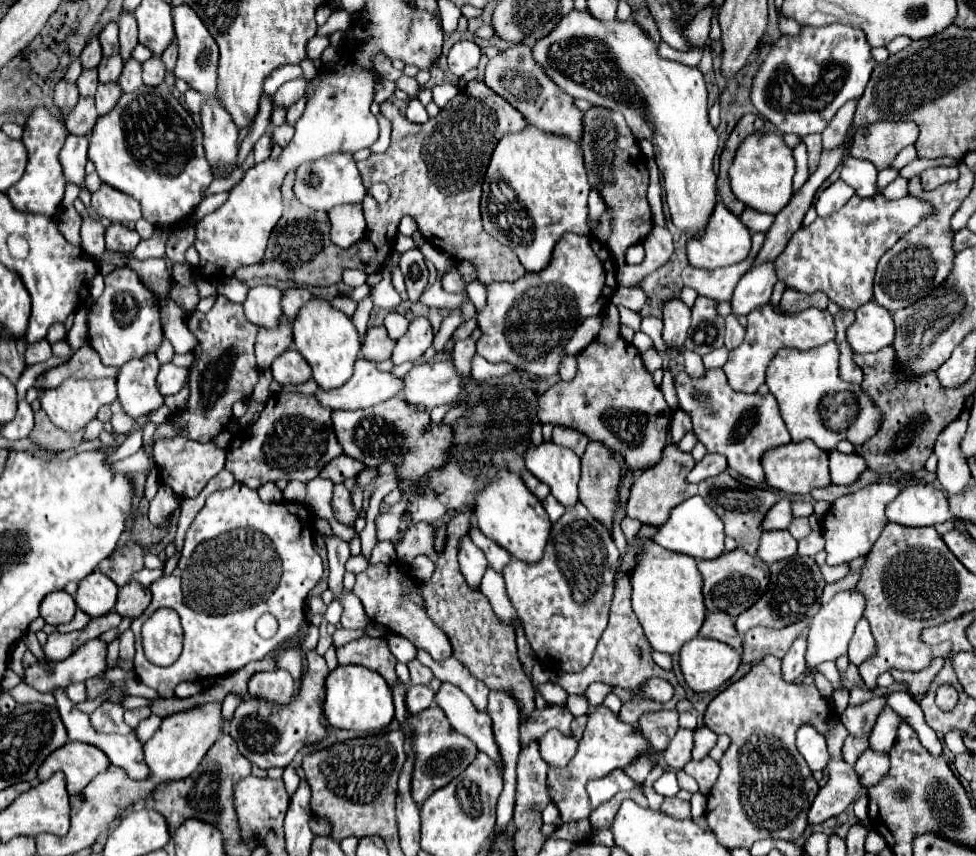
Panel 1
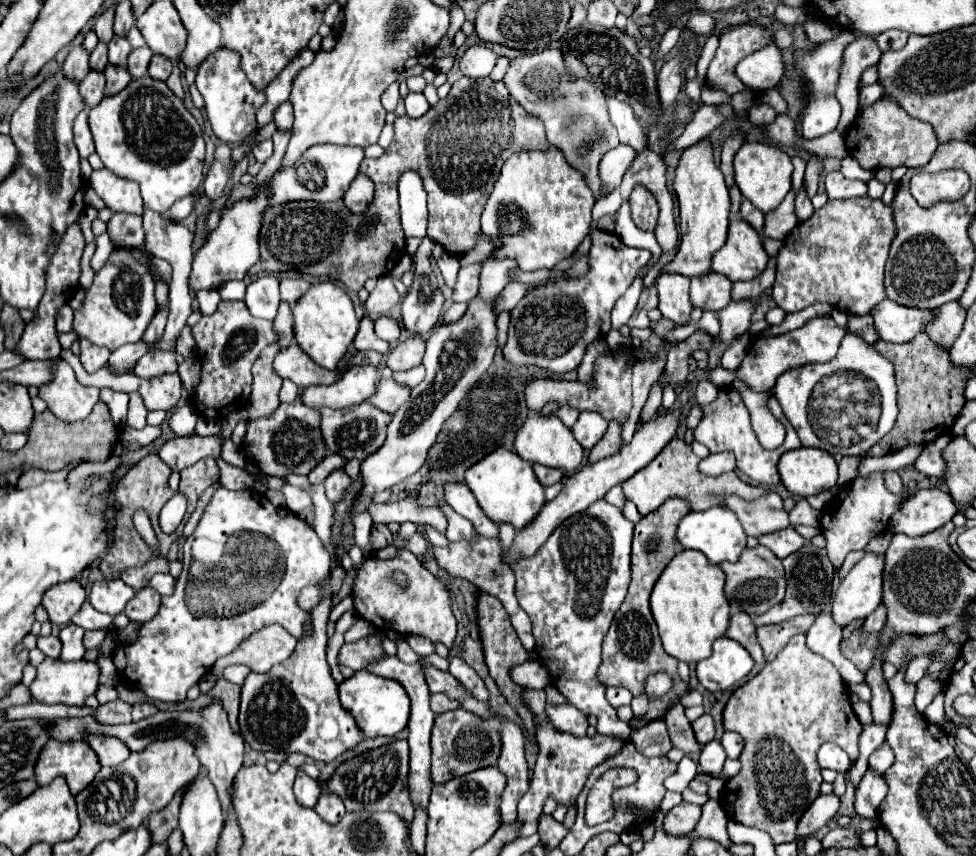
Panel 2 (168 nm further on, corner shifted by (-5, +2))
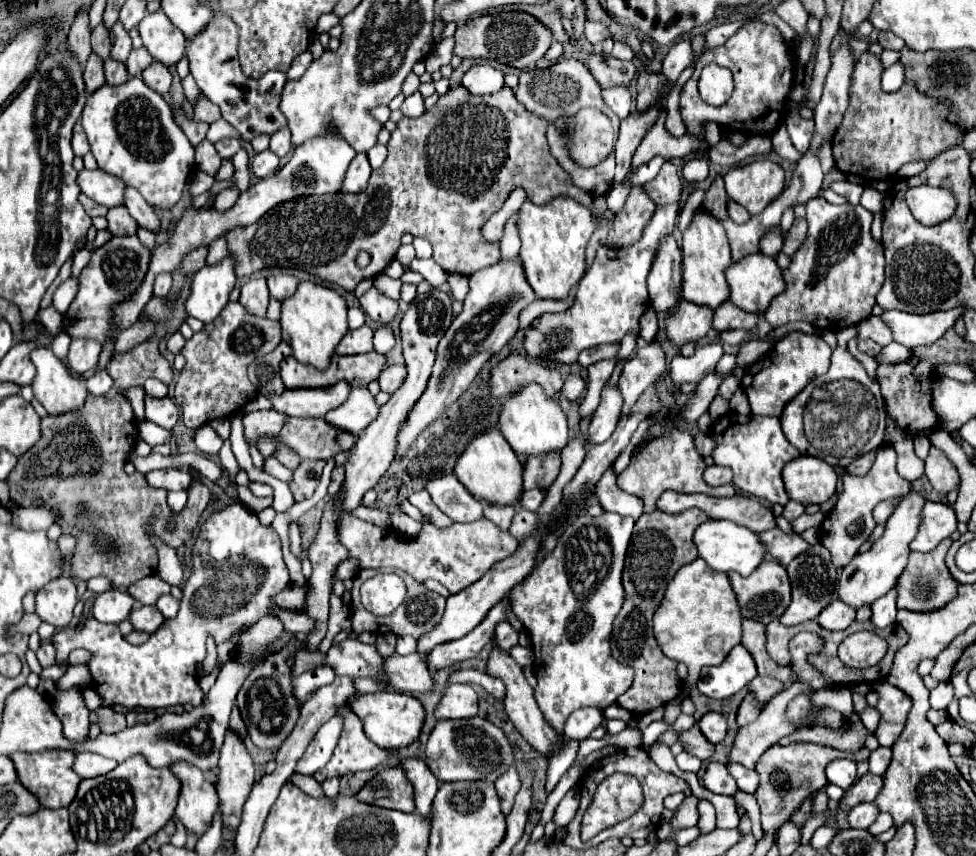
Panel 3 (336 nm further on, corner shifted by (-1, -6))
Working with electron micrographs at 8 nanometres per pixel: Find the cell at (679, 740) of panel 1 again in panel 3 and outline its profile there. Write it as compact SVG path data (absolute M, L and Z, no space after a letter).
M708 712L698 720L698 728L706 738L710 738L712 744L718 744L726 736L726 720L718 712Z

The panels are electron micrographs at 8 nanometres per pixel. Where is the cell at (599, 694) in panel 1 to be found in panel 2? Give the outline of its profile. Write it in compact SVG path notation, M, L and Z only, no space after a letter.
M610 686L610 688L606 690L606 698L608 698L608 702L610 702L614 708L620 708L620 706L628 706L634 696L632 696L630 690L626 690L626 688Z

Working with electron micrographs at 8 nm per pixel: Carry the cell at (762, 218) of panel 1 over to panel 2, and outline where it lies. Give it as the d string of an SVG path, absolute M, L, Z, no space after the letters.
M742 200L740 216L742 216L756 232L762 230L762 224L764 224L764 212L758 210L758 208L754 208L754 204L750 204L748 200Z

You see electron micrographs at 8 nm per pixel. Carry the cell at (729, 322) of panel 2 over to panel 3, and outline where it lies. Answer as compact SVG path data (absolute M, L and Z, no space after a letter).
M720 344L698 346L690 358L680 358L680 354L678 354L678 356L674 356L674 360L670 364L670 378L676 384L700 382L710 372L714 372L722 354L724 354L724 348Z

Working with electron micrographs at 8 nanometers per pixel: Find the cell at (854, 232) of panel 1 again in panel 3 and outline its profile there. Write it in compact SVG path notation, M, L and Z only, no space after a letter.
M816 196L814 200L806 202L806 222L808 222L808 236L792 256L790 266L782 270L782 278L786 280L786 292L782 292L782 296L776 296L770 302L770 308L766 310L764 318L772 328L796 320L806 320L818 328L828 328L832 332L860 324L872 314L876 294L880 292L884 282L884 248L870 234L872 214L866 212L866 208L862 208L860 204L836 206L826 202L822 196Z

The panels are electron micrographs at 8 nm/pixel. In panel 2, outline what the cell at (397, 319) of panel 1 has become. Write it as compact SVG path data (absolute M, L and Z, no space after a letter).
M380 316L380 318L376 318L376 334L378 334L378 338L382 338L386 342L396 342L400 336L400 326L394 318Z

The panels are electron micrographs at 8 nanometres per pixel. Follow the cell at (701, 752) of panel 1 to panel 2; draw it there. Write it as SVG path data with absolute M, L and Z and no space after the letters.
M712 740L712 742L708 742L708 744L702 748L700 768L702 768L702 772L706 772L706 774L720 776L720 774L722 774L724 760L726 760L726 752L724 752L722 744L720 744L718 740Z

